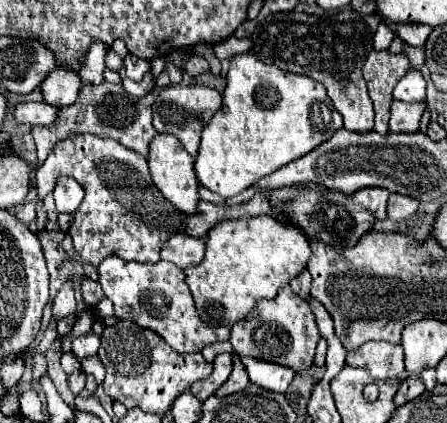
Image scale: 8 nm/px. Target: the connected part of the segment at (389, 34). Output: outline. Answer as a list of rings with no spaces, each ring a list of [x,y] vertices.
[[[379,24],[377,26],[377,32],[375,32],[375,42],[373,42],[373,48],[375,50],[387,50],[391,46],[395,38],[395,32],[387,26],[387,24]]]

